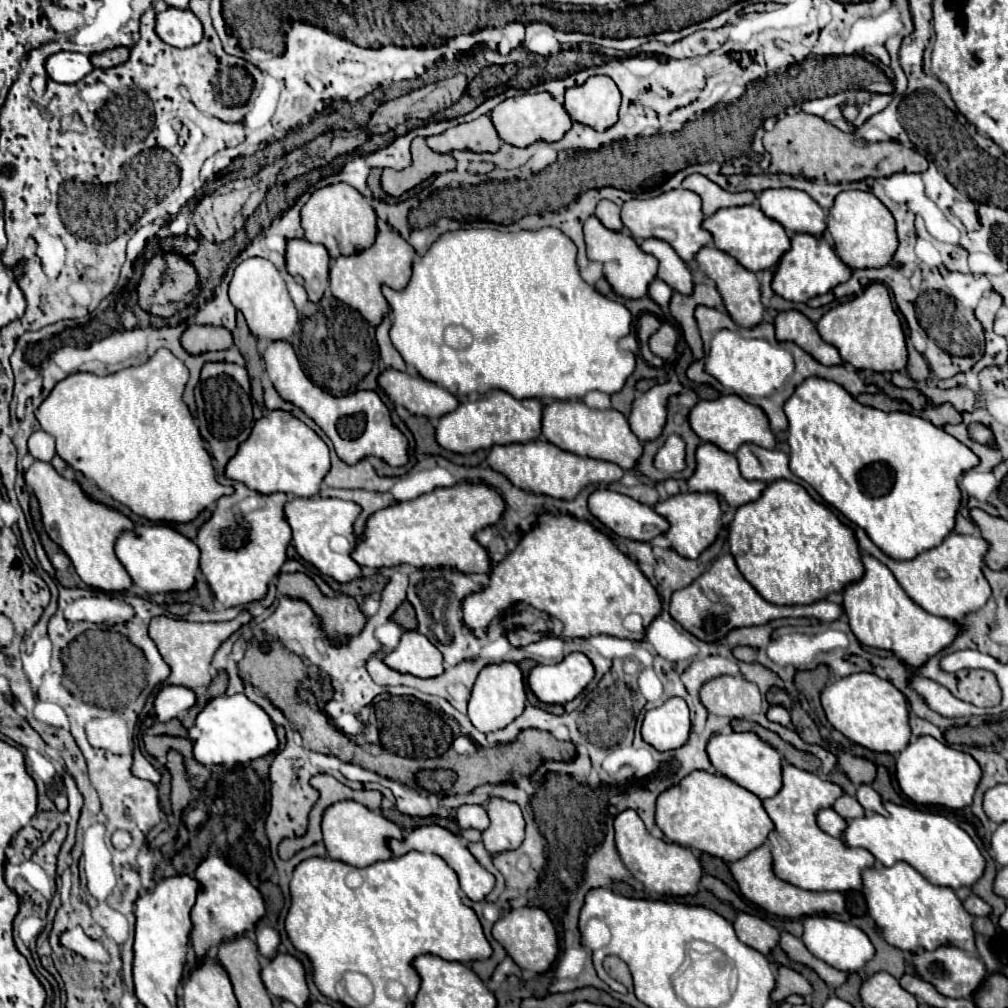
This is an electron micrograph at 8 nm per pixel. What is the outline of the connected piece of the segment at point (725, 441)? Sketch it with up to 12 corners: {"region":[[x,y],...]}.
{"region":[[738,395],[700,401],[690,425],[704,443],[736,453],[774,449],[764,411]]}

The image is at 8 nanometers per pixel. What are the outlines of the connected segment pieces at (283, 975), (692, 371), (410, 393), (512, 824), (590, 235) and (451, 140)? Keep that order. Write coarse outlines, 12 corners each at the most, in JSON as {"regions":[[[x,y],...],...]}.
{"regions":[[[278,953],[260,975],[270,995],[308,1005],[302,961]],[[704,359],[690,365],[686,371],[688,379],[694,383],[706,383],[714,387],[714,379],[708,377],[702,367]],[[392,367],[378,385],[412,415],[438,419],[458,405],[444,387]],[[492,797],[482,843],[490,853],[518,849],[524,817],[518,803]],[[584,223],[588,259],[604,265],[618,295],[638,299],[656,277],[656,257],[630,235]],[[488,115],[428,137],[438,153],[496,151],[500,137]]]}

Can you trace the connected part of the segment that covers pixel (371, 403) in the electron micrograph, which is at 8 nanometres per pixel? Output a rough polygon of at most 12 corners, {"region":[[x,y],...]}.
{"region":[[288,341],[262,353],[276,391],[312,417],[350,465],[408,461],[374,391],[332,397]]}

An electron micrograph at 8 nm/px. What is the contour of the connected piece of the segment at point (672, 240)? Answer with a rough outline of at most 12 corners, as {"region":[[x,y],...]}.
{"region":[[672,189],[630,199],[632,237],[668,241],[682,261],[712,243],[700,197]]}

